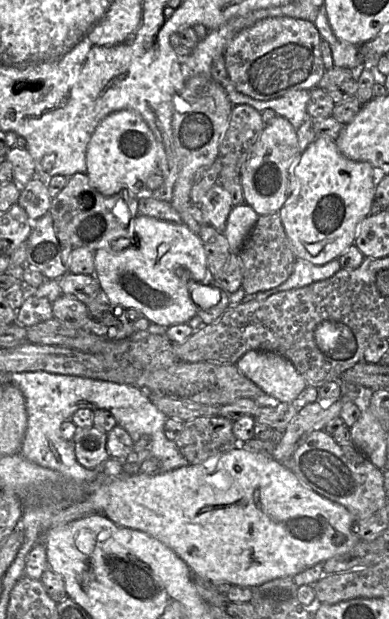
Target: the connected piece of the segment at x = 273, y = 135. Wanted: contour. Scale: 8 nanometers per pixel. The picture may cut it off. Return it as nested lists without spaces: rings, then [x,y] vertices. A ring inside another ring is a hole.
[[[276,116],[265,125],[241,167],[244,203],[251,206],[259,216],[279,212],[294,190],[294,168],[301,157],[296,130],[286,118]]]

